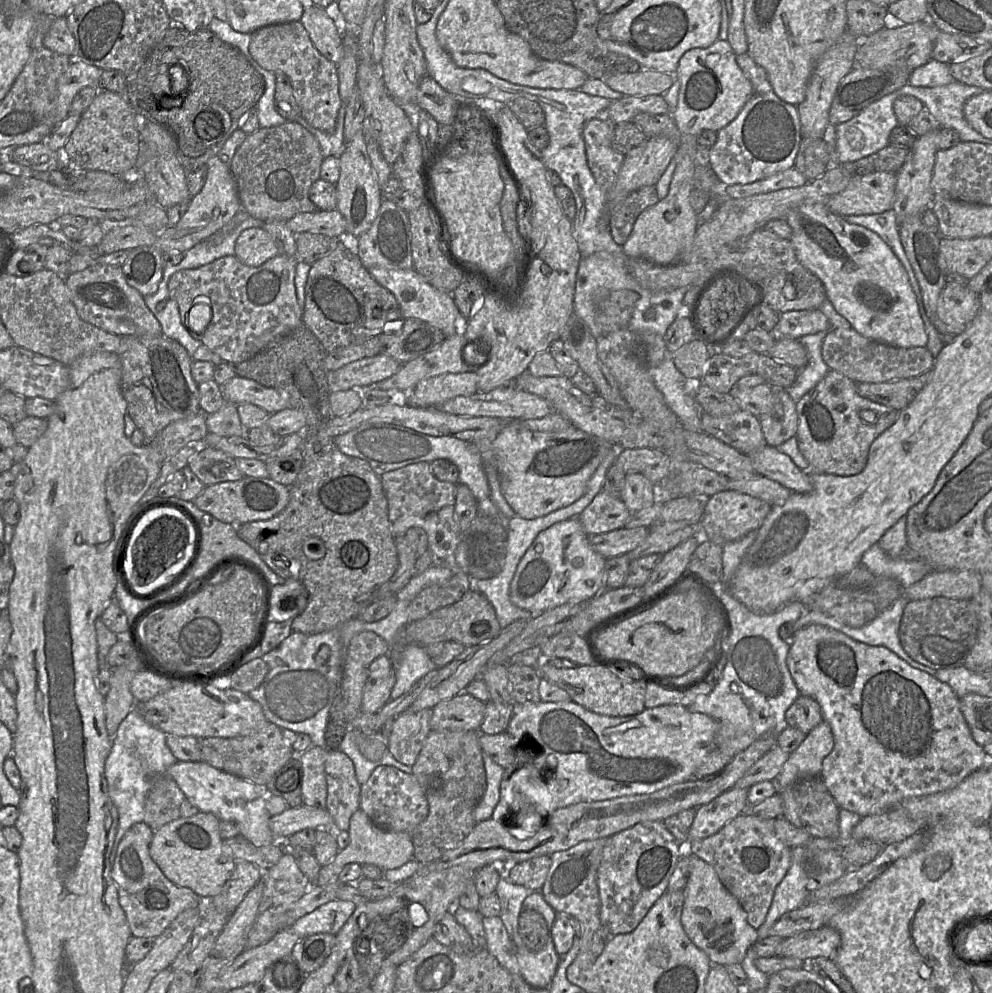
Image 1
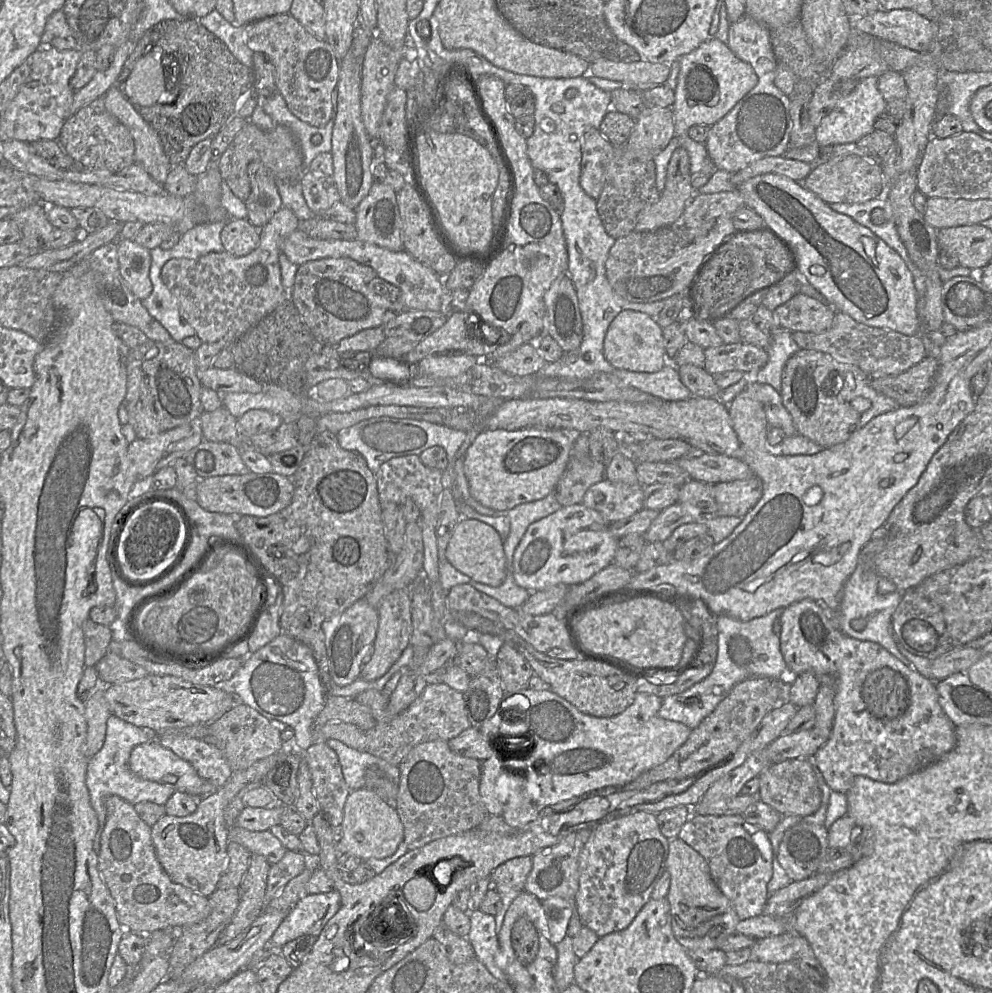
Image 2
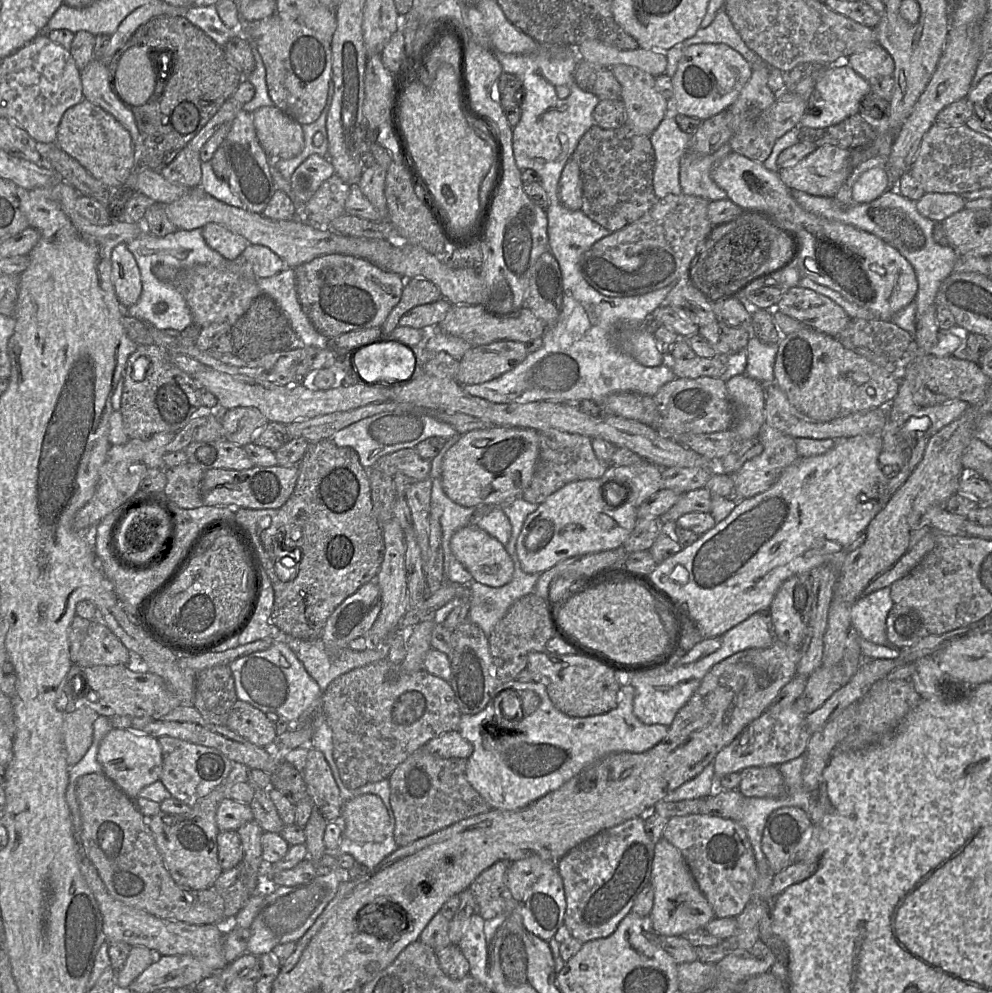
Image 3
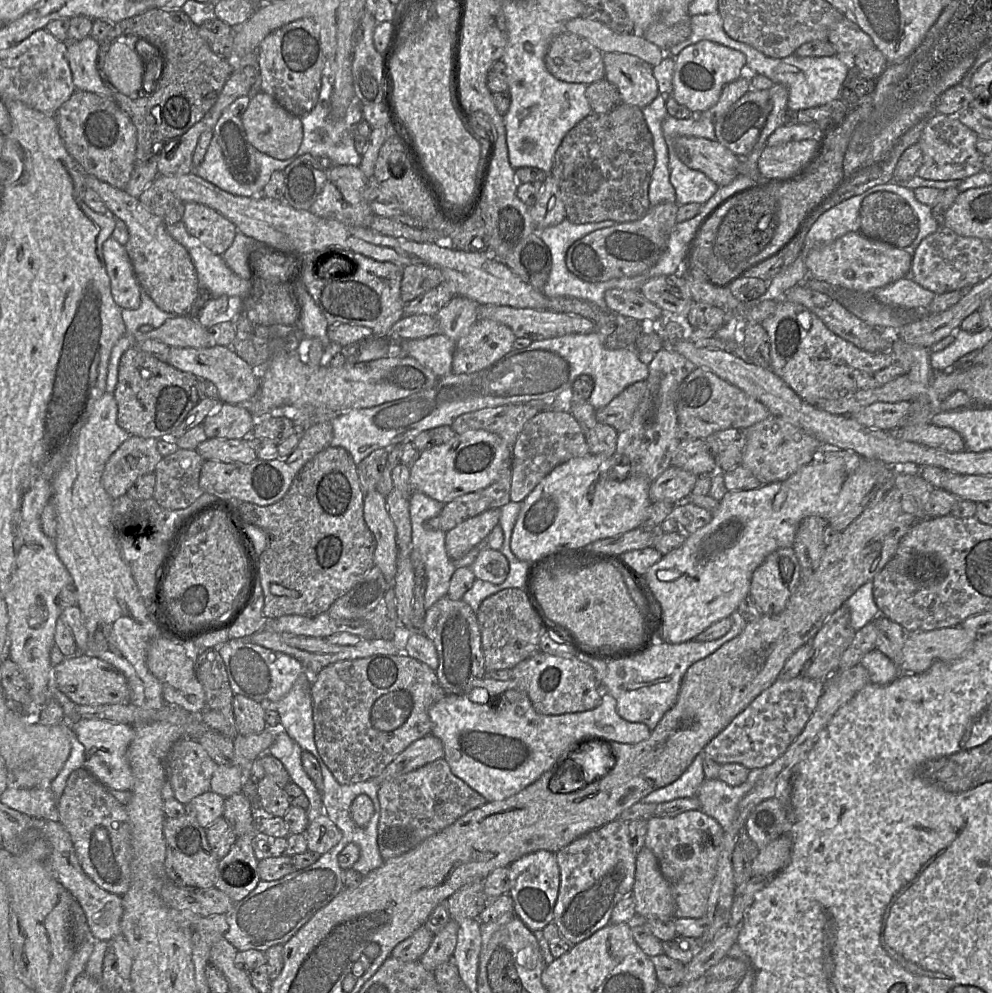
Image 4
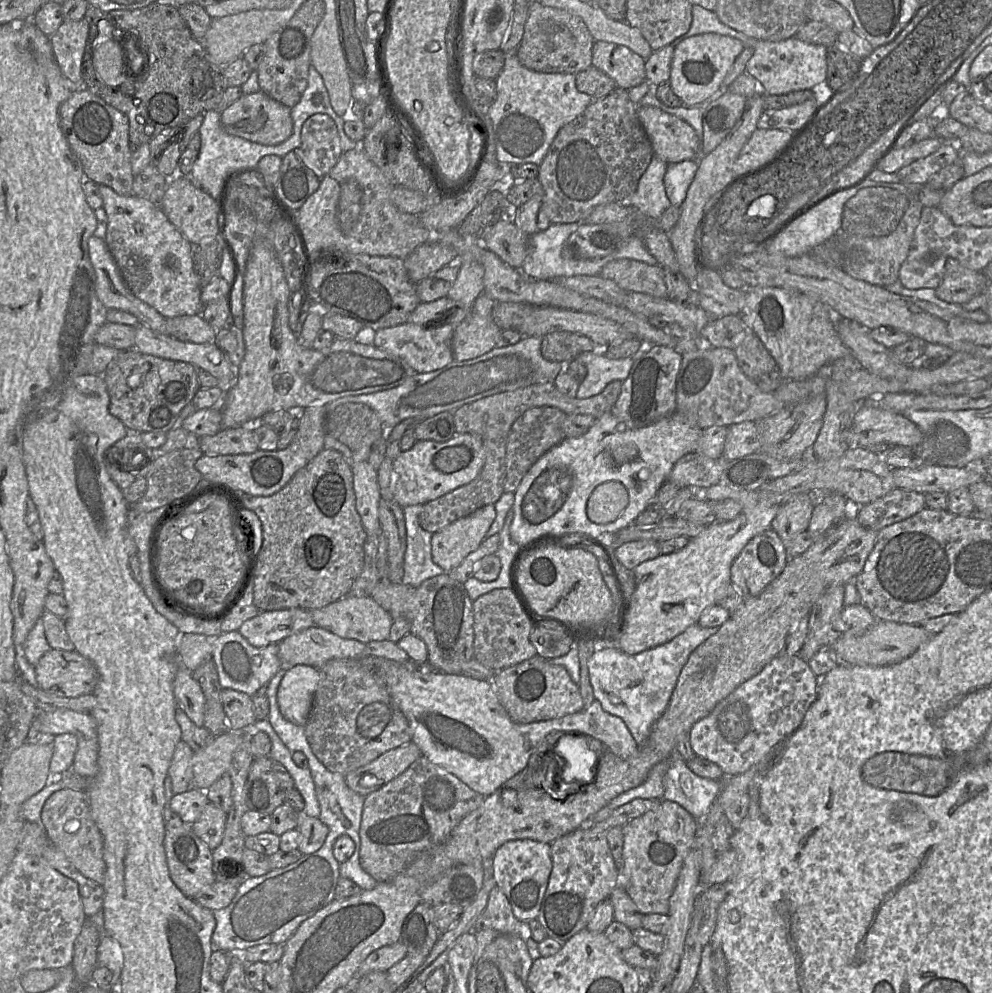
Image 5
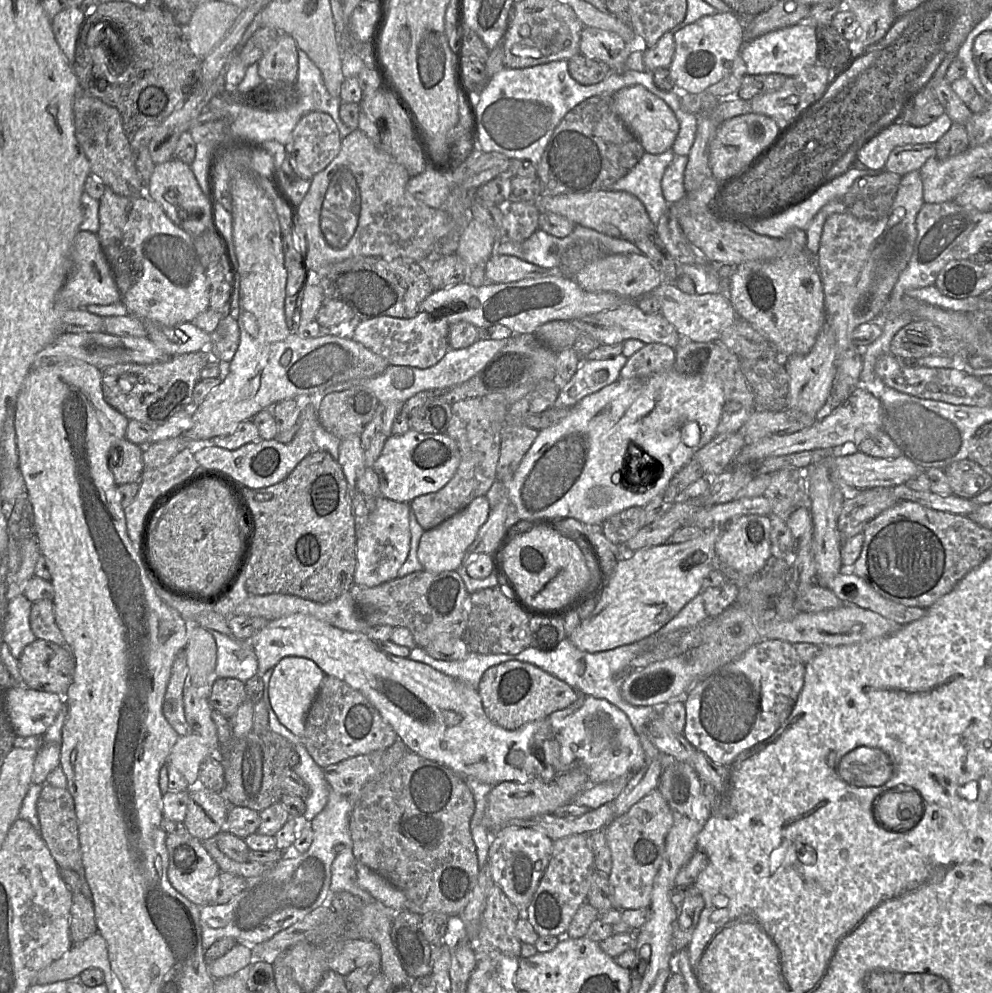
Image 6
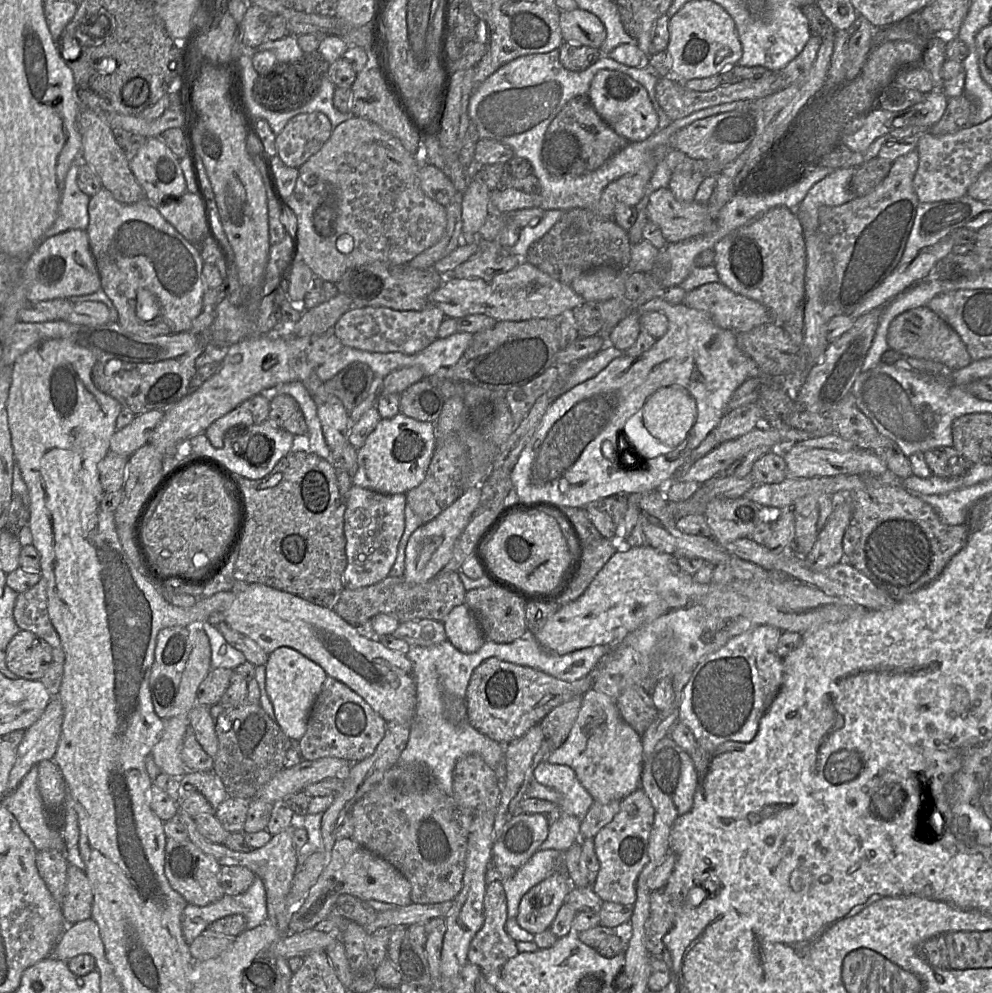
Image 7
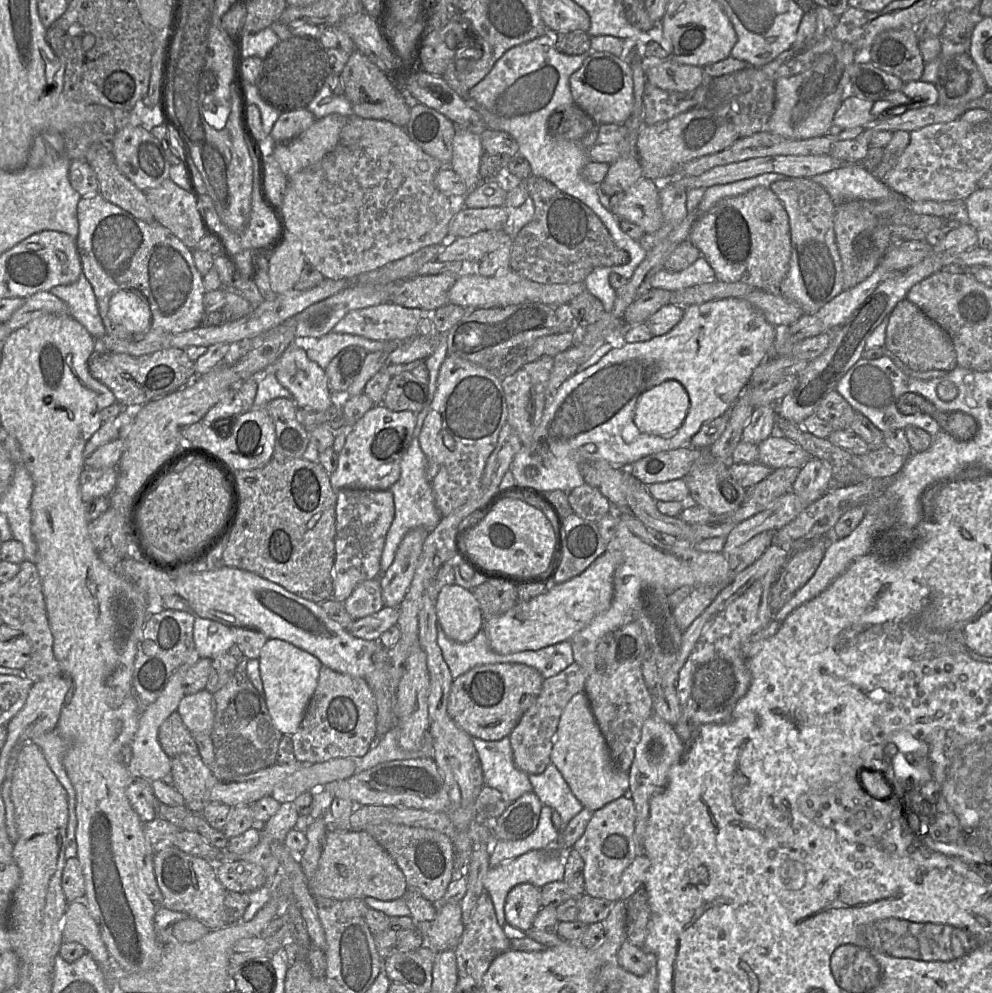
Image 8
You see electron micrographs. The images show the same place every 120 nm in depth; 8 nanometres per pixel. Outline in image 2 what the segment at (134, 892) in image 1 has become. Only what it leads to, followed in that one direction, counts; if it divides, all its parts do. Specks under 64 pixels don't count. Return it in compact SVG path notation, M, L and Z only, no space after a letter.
M117 795L104 798L106 821L100 828L98 870L115 901L122 926L129 932L150 935L164 929L184 929L204 920L211 911L209 898L175 883L159 863L151 838L151 827L136 813L133 805Z

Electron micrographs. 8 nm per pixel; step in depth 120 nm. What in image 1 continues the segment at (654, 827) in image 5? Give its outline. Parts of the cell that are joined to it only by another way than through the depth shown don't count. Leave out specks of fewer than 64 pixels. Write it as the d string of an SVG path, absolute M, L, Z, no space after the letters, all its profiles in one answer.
M739 815L738 817L734 818L730 822L728 822L719 832L716 834L707 837L705 839L701 840L687 840L684 844L681 844L684 846L685 850L690 852L693 855L698 856L702 860L704 860L706 863L710 864L715 872L717 873L720 881L725 886L725 888L739 901L745 912L747 913L747 922L754 927L755 929L759 929L767 916L767 913L769 911L769 908L772 903L774 891L777 887L777 885L783 880L785 877L788 869L790 868L792 864L792 848L787 846L785 843L783 843L775 834L774 828L773 828L773 820L770 818L761 818L757 816L752 815Z

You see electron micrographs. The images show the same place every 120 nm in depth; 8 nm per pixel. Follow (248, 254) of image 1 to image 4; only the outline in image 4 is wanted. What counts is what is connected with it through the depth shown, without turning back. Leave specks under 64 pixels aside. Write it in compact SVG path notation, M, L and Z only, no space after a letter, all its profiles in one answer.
M193 202L184 203L181 222L190 235L219 256L233 244L238 233L235 225L220 213Z

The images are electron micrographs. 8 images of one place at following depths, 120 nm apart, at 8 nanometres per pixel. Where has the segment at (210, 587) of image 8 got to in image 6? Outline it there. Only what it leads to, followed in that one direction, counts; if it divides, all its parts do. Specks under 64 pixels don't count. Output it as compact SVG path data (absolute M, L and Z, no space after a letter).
M293 614L287 617L282 617L282 618L278 618L278 619L270 621L264 628L262 628L260 631L254 634L249 640L240 640L240 641L251 642L251 646L253 647L257 660L258 660L257 675L260 676L261 678L267 670L272 670L274 666L284 657L297 656L297 657L303 657L303 658L312 660L317 666L319 666L322 669L322 671L326 675L334 676L346 682L352 688L361 692L369 700L369 702L379 711L382 718L388 724L391 725L391 727L397 733L398 738L404 742L404 744L406 745L409 751L419 754L420 756L428 760L434 761L450 769L452 772L454 772L455 774L463 778L475 780L481 784L484 784L490 787L494 787L495 785L501 782L505 782L505 781L516 781L516 782L524 782L524 781L529 781L529 780L539 781L539 779L534 776L534 759L536 759L536 754L539 754L541 752L539 751L540 745L536 747L534 752L533 752L533 748L534 748L534 743L536 742L535 735L541 729L541 727L543 727L547 723L547 720L533 721L533 722L525 724L524 726L516 730L507 730L505 728L502 728L501 726L492 722L490 718L487 716L483 708L482 700L481 700L481 697L479 695L477 688L472 687L470 684L462 682L456 678L443 674L426 664L413 661L410 658L402 658L402 657L391 655L381 650L375 644L375 642L373 642L371 639L369 639L367 635L363 633L348 632L348 631L338 629L334 626L331 626L309 615Z

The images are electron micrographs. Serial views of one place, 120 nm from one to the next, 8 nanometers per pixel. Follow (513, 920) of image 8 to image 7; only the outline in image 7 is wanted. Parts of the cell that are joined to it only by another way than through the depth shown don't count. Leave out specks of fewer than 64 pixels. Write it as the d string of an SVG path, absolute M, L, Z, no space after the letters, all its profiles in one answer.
M561 862L547 878L524 894L515 918L517 923L533 935L549 930L573 887L572 879Z

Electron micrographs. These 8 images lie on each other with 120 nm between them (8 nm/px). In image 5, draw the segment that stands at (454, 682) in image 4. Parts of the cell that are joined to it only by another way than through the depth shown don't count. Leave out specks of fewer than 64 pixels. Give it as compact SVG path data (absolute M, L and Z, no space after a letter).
M447 572L429 578L417 587L380 580L370 593L393 620L405 618L411 625L410 633L422 639L428 651L428 664L435 671L461 675L460 665L474 659L473 601L464 583L453 579Z

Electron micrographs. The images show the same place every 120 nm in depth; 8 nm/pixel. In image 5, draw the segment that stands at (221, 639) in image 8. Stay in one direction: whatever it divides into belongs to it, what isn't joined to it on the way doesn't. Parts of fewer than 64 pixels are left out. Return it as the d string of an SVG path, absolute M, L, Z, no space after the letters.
M237 630L207 637L213 646L212 660L215 663L222 688L237 690L253 696L260 688L267 685L281 669L276 645L255 647Z

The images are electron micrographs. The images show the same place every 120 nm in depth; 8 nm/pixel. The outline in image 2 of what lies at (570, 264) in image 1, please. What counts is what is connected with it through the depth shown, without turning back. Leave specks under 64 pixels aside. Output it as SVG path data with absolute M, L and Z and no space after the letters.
M483 75L477 79L477 85L483 100L484 108L496 125L503 147L511 162L516 181L516 194L512 203L512 213L507 227L507 237L500 254L487 266L482 276L465 295L461 296L458 310L475 312L469 315L476 334L476 321L479 326L479 336L484 341L494 339L492 332L497 331L505 337L505 342L493 353L485 356L482 361L493 363L526 343L533 343L545 331L546 295L553 282L568 273L568 251L562 228L560 213L545 201L539 192L539 186L534 181L534 167L527 154L527 139L522 137L515 127L515 118L510 113L505 99L505 83L496 76Z

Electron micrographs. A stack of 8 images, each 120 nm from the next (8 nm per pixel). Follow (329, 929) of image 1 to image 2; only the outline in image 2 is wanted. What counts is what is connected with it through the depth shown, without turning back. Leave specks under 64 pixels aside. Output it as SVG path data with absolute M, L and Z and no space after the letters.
M336 889L328 893L307 894L291 908L271 937L267 949L278 951L302 935L319 936L340 907L341 896Z

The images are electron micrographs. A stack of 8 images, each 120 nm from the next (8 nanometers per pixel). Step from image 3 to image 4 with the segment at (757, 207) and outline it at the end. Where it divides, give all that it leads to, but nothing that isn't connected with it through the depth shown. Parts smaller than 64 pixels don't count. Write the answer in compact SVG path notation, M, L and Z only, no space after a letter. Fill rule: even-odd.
M678 136L673 147L681 162L705 174L718 187L729 185L739 174L740 157L716 140ZM849 232L823 245L812 248L806 257L806 278L815 278L833 286L863 294L871 294L904 277L909 277L910 253L888 243L867 238L859 232Z

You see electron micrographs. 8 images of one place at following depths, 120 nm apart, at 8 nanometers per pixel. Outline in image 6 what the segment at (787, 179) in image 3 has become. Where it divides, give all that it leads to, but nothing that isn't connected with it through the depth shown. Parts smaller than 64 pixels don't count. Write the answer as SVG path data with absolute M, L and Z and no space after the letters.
M752 113L725 120L718 128L709 148L709 167L712 176L722 182L762 156L780 137L785 129L763 115Z

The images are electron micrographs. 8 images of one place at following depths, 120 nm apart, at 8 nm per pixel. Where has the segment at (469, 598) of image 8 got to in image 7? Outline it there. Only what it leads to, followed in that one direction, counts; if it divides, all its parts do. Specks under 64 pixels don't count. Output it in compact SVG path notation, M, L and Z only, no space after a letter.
M465 603L454 607L442 623L447 641L463 653L473 653L485 642L474 615Z

